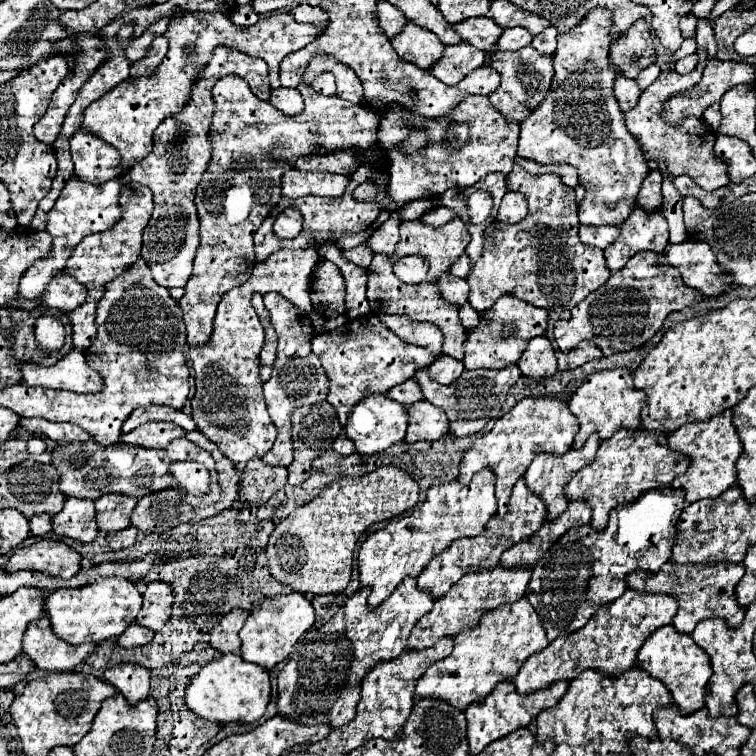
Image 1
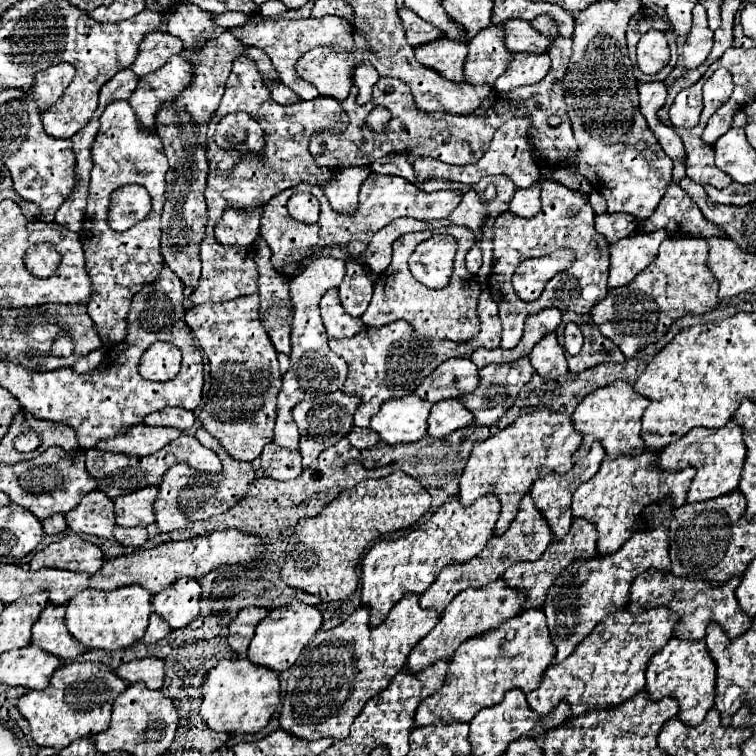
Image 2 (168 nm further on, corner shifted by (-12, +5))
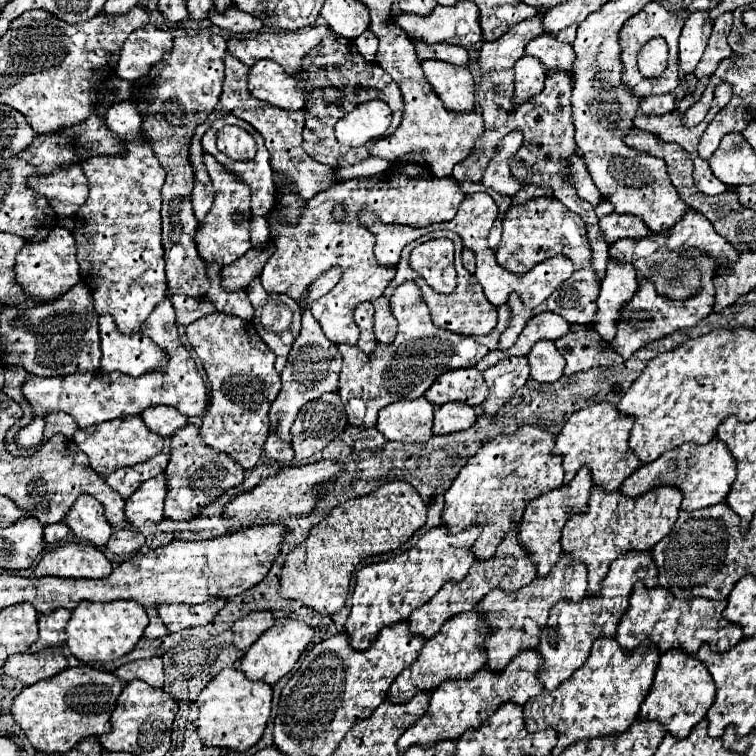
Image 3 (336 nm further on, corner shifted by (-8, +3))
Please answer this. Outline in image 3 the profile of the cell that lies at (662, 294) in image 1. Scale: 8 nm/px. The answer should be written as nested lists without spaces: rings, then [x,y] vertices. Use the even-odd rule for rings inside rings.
[[[688,251],[688,257],[694,257],[696,263],[702,267],[702,293],[698,293],[696,297],[690,297],[688,301],[672,301],[668,297],[660,297],[654,289],[654,285],[650,281],[642,281],[636,295],[632,297],[632,301],[622,309],[622,319],[618,323],[618,333],[614,337],[614,341],[610,343],[612,349],[616,353],[620,353],[624,359],[628,359],[634,351],[638,351],[640,347],[670,335],[678,329],[684,327],[694,327],[698,321],[702,321],[704,317],[708,317],[712,313],[712,305],[714,305],[714,285],[712,285],[712,259],[708,259],[704,253],[700,251]]]

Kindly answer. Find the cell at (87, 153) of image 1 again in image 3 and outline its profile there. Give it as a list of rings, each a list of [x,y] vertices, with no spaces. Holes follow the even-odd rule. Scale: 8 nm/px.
[[[120,101],[116,105],[112,105],[106,113],[106,123],[108,127],[112,127],[116,131],[116,135],[124,137],[128,141],[128,157],[92,157],[88,161],[82,163],[82,171],[88,179],[88,199],[84,201],[84,205],[78,209],[78,213],[74,215],[74,237],[76,237],[76,245],[78,245],[78,263],[80,263],[80,271],[82,271],[82,283],[90,287],[92,291],[92,297],[94,297],[94,309],[98,315],[112,315],[118,329],[126,335],[132,335],[132,333],[138,333],[140,331],[140,325],[148,319],[148,315],[154,311],[154,307],[166,299],[168,291],[166,291],[166,273],[164,273],[164,249],[162,249],[162,237],[160,237],[160,189],[164,185],[164,169],[160,167],[160,163],[156,161],[156,155],[148,149],[148,145],[144,145],[144,141],[140,141],[140,137],[136,137],[136,129],[140,129],[140,115],[136,113],[136,109],[132,109],[132,103],[130,101]]]

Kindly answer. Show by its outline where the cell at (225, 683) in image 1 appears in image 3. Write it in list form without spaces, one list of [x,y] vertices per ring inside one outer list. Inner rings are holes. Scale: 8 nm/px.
[[[238,669],[220,671],[200,693],[196,705],[200,709],[196,729],[198,737],[208,747],[224,747],[230,751],[248,751],[262,737],[272,703],[272,687],[264,681],[250,681]]]

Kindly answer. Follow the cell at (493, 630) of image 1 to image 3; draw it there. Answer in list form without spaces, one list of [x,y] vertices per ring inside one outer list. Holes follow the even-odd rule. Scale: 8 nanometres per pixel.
[[[528,651],[520,653],[516,661],[508,663],[508,669],[500,677],[494,673],[488,673],[488,669],[480,669],[472,679],[468,681],[446,681],[440,685],[432,697],[430,697],[430,707],[424,713],[412,729],[406,729],[406,733],[398,741],[398,751],[404,753],[412,745],[422,745],[422,747],[432,747],[440,741],[456,741],[460,739],[466,731],[478,729],[500,705],[504,703],[516,703],[524,705],[530,697],[536,697],[544,687],[536,679],[536,671],[540,669],[540,653],[538,651]]]

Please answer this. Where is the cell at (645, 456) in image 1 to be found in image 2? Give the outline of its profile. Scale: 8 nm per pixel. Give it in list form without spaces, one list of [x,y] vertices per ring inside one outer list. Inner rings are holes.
[[[642,451],[638,455],[618,455],[616,459],[604,459],[598,473],[582,483],[572,497],[572,513],[574,517],[590,519],[598,529],[598,553],[608,555],[618,551],[622,543],[636,529],[636,517],[650,503],[658,503],[660,499],[672,499],[674,507],[686,503],[686,491],[690,481],[694,479],[694,469],[686,467],[680,471],[664,471],[656,465],[660,451]]]

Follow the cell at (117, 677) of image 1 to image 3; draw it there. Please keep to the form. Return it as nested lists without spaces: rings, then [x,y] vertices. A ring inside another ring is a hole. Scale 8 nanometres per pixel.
[[[150,657],[150,659],[138,659],[130,661],[114,671],[116,677],[122,681],[132,681],[132,679],[142,679],[152,687],[162,687],[164,685],[164,669],[162,669],[162,657]]]

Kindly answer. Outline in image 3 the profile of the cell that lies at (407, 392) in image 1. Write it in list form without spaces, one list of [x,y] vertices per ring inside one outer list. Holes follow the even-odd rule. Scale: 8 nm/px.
[[[476,367],[456,369],[440,375],[424,397],[434,405],[444,405],[448,401],[462,401],[472,407],[480,405],[488,397],[488,385]]]

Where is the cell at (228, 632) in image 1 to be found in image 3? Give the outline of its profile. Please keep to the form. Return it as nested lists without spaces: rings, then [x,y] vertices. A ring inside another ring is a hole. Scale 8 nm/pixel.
[[[254,611],[254,613],[246,615],[244,619],[236,621],[232,627],[234,647],[240,651],[246,651],[272,625],[274,625],[274,615],[270,611]]]

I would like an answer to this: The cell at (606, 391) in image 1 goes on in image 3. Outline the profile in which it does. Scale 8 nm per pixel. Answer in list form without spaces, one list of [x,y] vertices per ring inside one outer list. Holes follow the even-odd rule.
[[[590,405],[582,411],[576,411],[562,427],[552,449],[554,455],[560,455],[564,459],[564,485],[574,479],[580,467],[588,467],[594,485],[602,487],[604,491],[616,491],[622,481],[640,467],[640,461],[636,461],[634,453],[628,449],[630,429],[632,417],[620,417],[620,413],[616,413],[616,407],[612,405]]]

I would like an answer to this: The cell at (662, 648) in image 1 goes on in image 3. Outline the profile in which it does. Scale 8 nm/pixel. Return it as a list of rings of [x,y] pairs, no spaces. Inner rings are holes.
[[[670,649],[660,655],[660,663],[656,669],[656,677],[648,697],[644,699],[638,719],[640,721],[660,721],[676,739],[684,739],[690,735],[692,727],[706,717],[706,711],[714,703],[714,681],[704,665],[696,657],[684,655],[680,649]]]

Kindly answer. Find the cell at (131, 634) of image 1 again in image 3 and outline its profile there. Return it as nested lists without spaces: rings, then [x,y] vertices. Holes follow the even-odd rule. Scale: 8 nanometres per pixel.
[[[156,607],[146,609],[146,613],[148,613],[148,617],[150,617],[150,623],[148,623],[148,627],[146,627],[144,637],[148,637],[148,639],[158,639],[158,637],[168,635],[168,629],[166,629],[166,625],[162,623],[162,619],[160,619]]]

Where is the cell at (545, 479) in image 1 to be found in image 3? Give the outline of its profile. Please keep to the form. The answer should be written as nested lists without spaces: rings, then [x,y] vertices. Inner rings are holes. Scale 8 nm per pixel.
[[[580,469],[580,473],[572,479],[570,485],[564,485],[560,489],[554,489],[546,493],[544,497],[536,497],[528,503],[528,509],[524,513],[522,525],[518,529],[518,541],[520,545],[526,547],[526,551],[532,555],[532,563],[536,565],[538,577],[546,577],[552,567],[556,565],[558,557],[562,555],[560,547],[560,537],[562,537],[562,527],[574,513],[586,513],[588,509],[588,497],[592,489],[592,477],[588,477],[588,469]]]

